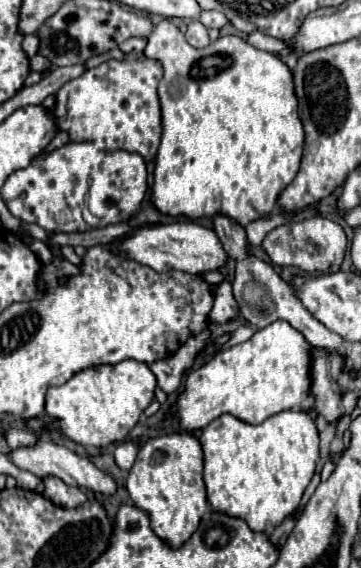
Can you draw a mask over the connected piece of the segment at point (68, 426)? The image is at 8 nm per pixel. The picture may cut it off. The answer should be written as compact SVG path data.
M123 360L119 364L93 366L77 372L69 382L53 386L45 396L45 414L51 418L51 428L61 436L93 448L105 448L123 442L139 416L153 400L157 380L147 364Z

